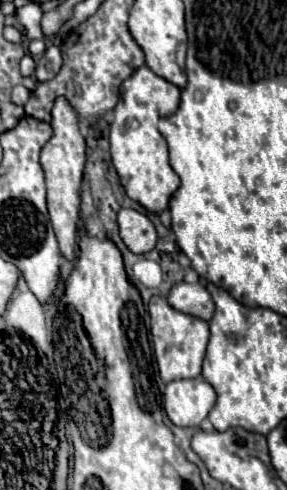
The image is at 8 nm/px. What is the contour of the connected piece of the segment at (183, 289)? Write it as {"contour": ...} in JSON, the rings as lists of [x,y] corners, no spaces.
{"contour":[[[180,282],[180,284],[172,286],[172,290],[168,294],[168,304],[172,308],[176,308],[178,312],[196,316],[206,322],[210,322],[210,318],[214,314],[214,300],[208,294],[208,290],[202,288],[200,284]]]}

